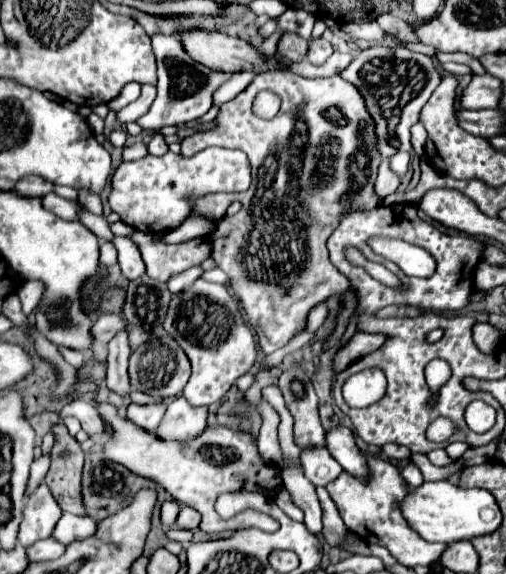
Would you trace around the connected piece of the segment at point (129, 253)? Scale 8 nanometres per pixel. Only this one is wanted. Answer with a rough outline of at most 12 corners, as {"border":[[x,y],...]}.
{"border":[[127,237],[111,243],[129,281],[145,273],[139,245]]}

